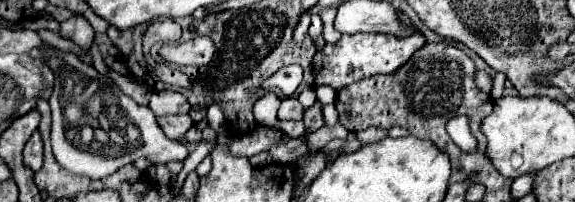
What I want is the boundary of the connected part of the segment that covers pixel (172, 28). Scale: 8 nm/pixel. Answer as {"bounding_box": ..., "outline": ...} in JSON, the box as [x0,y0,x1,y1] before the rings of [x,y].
{"bounding_box":[143,19,181,53],"outline":[[[163,19],[149,25],[149,29],[143,33],[143,51],[149,53],[149,49],[157,41],[177,41],[181,35],[181,27],[175,21]]]}

